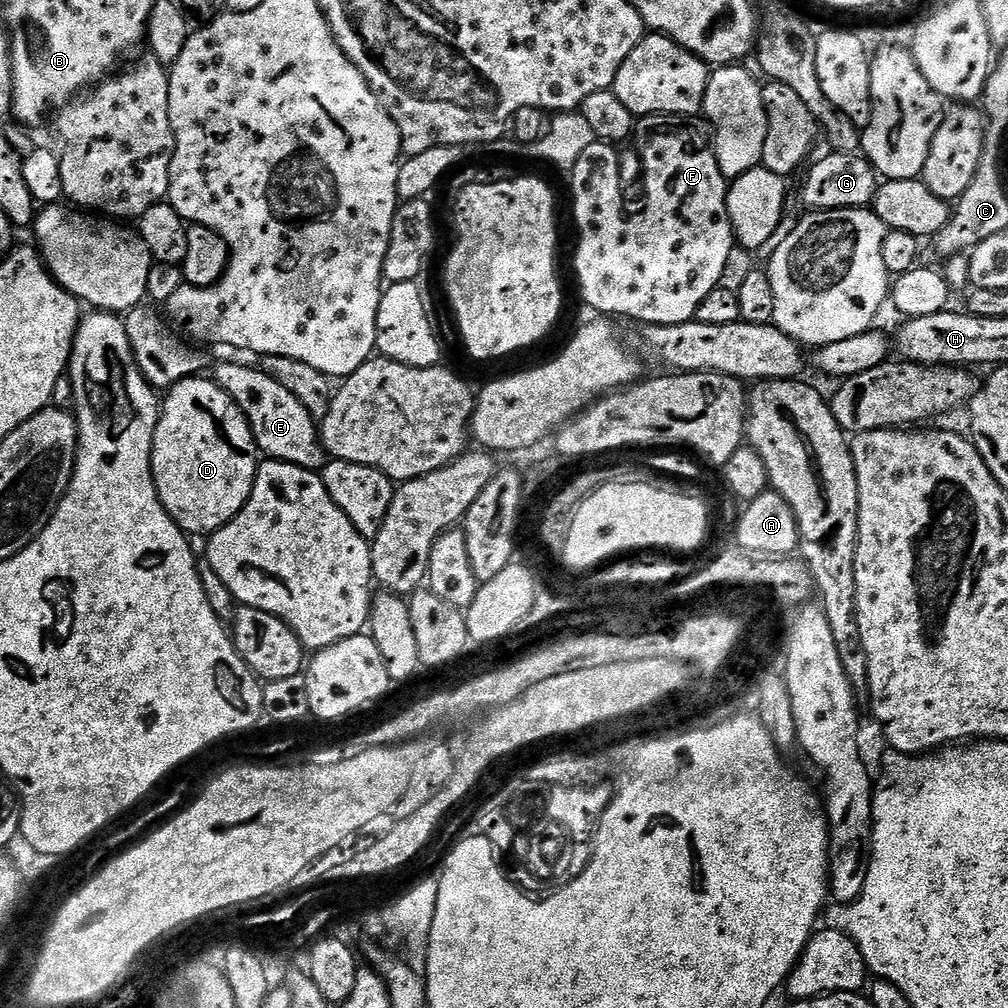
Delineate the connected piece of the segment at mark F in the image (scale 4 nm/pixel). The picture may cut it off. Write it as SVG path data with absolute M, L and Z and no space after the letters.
M661 114L658 116L642 116L635 121L634 128L637 133L648 132L640 140L640 152L644 155L644 197L641 200L627 200L626 197L620 193L620 156L615 152L613 145L608 142L593 142L590 146L586 146L586 150L582 153L582 158L578 158L578 162L573 166L570 179L572 179L572 212L576 215L576 228L580 231L580 249L576 252L576 280L580 283L580 292L584 295L584 300L593 308L593 313L603 314L608 318L617 318L616 316L629 316L632 320L637 320L640 326L647 326L650 324L686 324L689 323L695 317L697 310L702 306L702 302L711 292L720 287L720 279L722 278L722 270L726 267L726 258L730 258L733 248L737 247L736 235L732 233L732 223L728 217L728 189L730 187L729 181L722 174L720 169L720 163L716 157L716 150L713 141L710 139L709 133L699 128L698 125L692 124L696 122L689 122L683 116L670 116L667 114Z

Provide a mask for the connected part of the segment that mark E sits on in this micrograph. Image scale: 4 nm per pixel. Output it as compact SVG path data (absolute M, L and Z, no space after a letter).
M231 362L218 365L214 379L220 389L230 394L230 398L242 410L252 428L257 449L267 459L290 462L294 466L313 470L323 469L326 453L320 443L317 417L309 414L306 406L302 406L302 402L298 402L290 390L278 386L274 377L262 374L257 368L238 366Z

